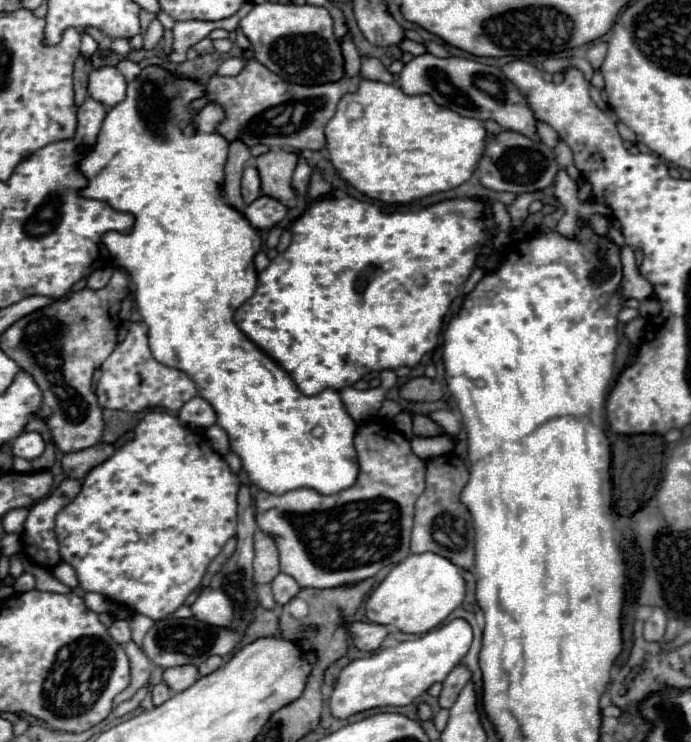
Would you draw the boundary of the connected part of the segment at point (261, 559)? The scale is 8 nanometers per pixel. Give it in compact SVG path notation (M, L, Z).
M256 531L254 535L254 583L270 583L278 573L280 573L280 563L278 563L278 549L272 541L270 535Z

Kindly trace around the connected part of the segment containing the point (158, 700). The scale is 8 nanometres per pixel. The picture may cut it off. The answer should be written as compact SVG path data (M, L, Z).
M158 683L152 687L152 695L154 695L154 705L162 705L166 699L170 699L172 691L166 683Z

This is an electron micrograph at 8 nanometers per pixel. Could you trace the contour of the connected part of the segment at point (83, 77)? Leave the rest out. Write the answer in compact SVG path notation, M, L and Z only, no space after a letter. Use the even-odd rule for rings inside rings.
M78 57L76 65L74 65L74 103L76 103L76 107L80 107L84 103L84 99L88 97L86 85L88 85L90 71L92 71L92 67L90 67L88 59Z

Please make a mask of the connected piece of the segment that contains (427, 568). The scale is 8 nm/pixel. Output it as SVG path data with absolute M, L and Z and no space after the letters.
M432 551L408 555L372 591L366 601L366 615L372 623L394 625L404 633L426 633L440 625L456 607L460 607L464 593L466 581L462 577L462 569L450 563L450 559Z

